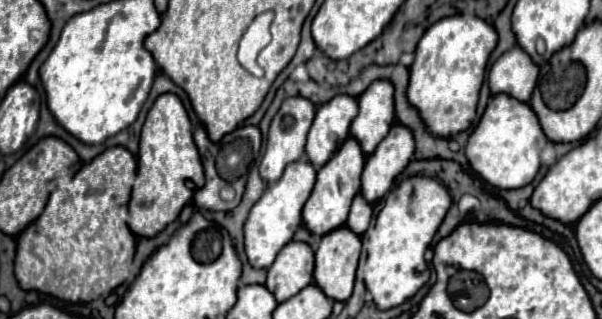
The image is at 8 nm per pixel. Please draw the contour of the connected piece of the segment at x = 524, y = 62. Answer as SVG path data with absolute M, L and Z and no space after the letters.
M513 46L501 54L489 70L489 88L493 94L511 94L517 100L529 102L539 76L539 66L521 48Z

